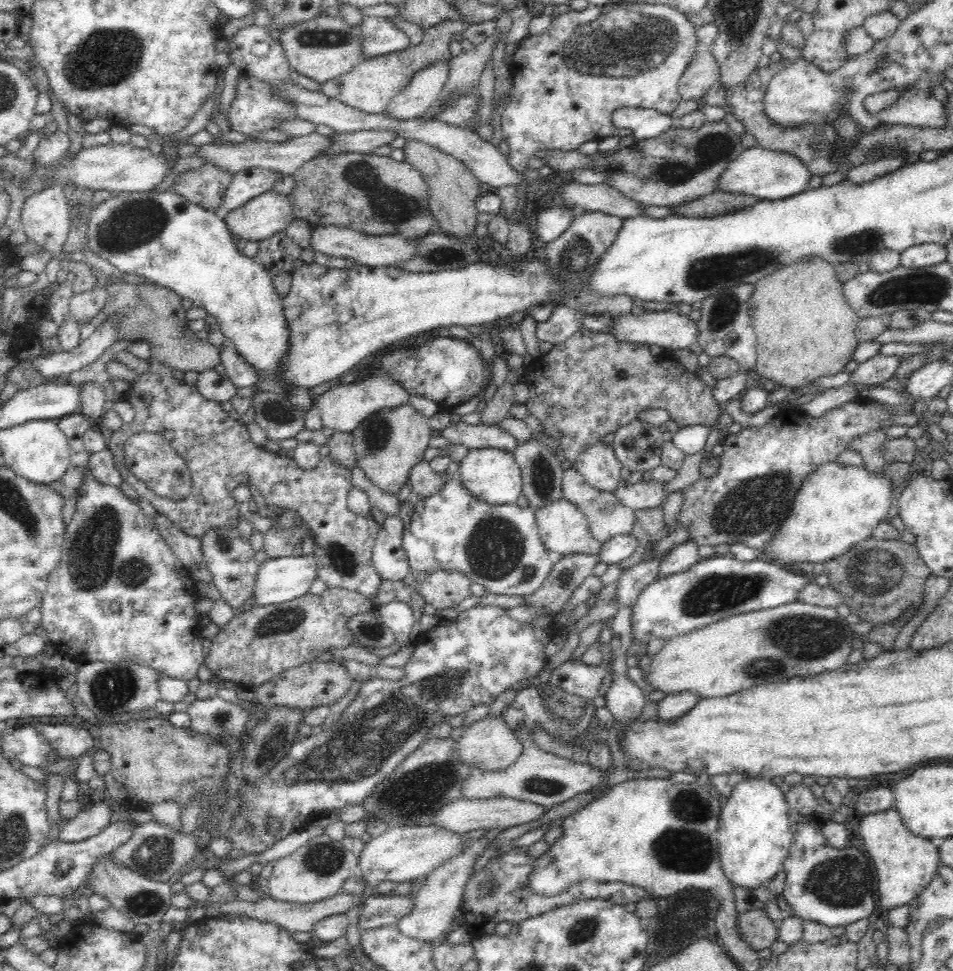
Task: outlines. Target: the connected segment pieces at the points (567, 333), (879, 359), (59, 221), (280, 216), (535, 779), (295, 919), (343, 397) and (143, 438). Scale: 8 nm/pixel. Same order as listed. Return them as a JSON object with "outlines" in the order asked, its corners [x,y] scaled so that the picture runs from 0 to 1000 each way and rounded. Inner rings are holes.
{"outlines":[[[[586,313],[575,330],[563,333],[563,350],[586,354],[596,350],[603,342],[612,338],[610,330],[615,325],[612,319]]],[[[919,366],[901,377],[892,384],[892,396],[906,395],[908,399],[917,399],[925,395],[930,391],[936,390],[948,367],[941,366]]],[[[55,191],[38,199],[29,199],[21,219],[21,235],[28,247],[42,252],[44,257],[54,260],[56,264],[65,257],[73,237],[75,212],[69,203],[70,197],[63,191]]],[[[285,195],[242,216],[235,226],[247,245],[273,249],[299,237],[310,223],[302,203]]],[[[544,746],[537,754],[548,765],[549,773],[544,783],[525,795],[499,794],[495,796],[490,805],[486,807],[487,823],[532,820],[561,826],[569,830],[581,830],[597,822],[602,822],[604,818],[619,814],[621,809],[631,809],[640,797],[640,794],[634,796],[627,791],[619,790],[617,786],[602,786],[599,782],[570,773],[558,763],[557,755],[549,746]]],[[[357,920],[346,925],[341,925],[340,928],[329,929],[323,932],[312,931],[311,929],[294,929],[288,927],[285,924],[281,924],[278,921],[273,923],[273,927],[269,931],[257,929],[256,927],[248,927],[248,929],[241,929],[241,931],[234,931],[231,934],[233,941],[235,942],[256,942],[262,945],[269,945],[272,950],[283,950],[290,952],[300,959],[308,960],[325,960],[329,958],[329,954],[353,941],[362,941],[369,936],[376,928],[377,921],[374,920]]],[[[405,382],[385,385],[374,392],[352,398],[347,402],[332,408],[331,418],[336,423],[338,440],[349,442],[352,445],[369,446],[382,430],[402,421],[413,421],[428,415],[429,405],[413,392]]],[[[149,445],[141,447],[134,451],[129,460],[129,476],[133,482],[147,496],[155,499],[155,503],[165,511],[177,515],[192,515],[199,510],[201,495],[199,495],[199,485],[194,474],[183,464],[183,461],[167,446]]]]}

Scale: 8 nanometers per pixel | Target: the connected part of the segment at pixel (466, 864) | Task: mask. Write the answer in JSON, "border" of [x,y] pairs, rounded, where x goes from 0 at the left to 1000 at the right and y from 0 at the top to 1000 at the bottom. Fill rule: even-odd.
{"border":[[[515,854],[510,863],[497,865],[495,871],[491,875],[487,875],[487,880],[474,884],[470,890],[458,894],[455,899],[447,904],[442,904],[443,915],[435,920],[437,933],[432,937],[432,941],[422,945],[414,952],[416,957],[420,961],[433,966],[437,970],[445,970],[450,975],[450,970],[460,970],[464,968],[472,955],[477,938],[484,931],[488,911],[492,908],[492,901],[501,885],[513,873],[513,869],[523,859],[525,854]]]}

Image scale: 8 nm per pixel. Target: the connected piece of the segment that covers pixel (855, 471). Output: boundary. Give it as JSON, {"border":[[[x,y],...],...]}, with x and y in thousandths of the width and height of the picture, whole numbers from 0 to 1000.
{"border":[[[878,474],[858,480],[838,501],[829,529],[822,536],[807,561],[800,566],[801,573],[818,582],[827,583],[833,579],[864,580],[886,571],[897,560],[915,553],[919,542],[930,537],[933,524],[940,520],[940,514],[937,512],[939,503],[935,492],[927,487],[927,483],[917,486],[912,485],[906,478],[898,480],[880,477]]]}

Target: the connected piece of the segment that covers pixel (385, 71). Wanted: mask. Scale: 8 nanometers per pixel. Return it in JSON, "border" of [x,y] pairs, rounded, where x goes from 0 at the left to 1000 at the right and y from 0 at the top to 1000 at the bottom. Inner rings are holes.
{"border":[[[474,21],[465,22],[458,27],[445,30],[445,40],[437,46],[430,46],[424,51],[409,56],[399,56],[378,63],[371,71],[355,80],[336,85],[337,95],[346,101],[356,103],[370,112],[390,116],[404,115],[409,104],[428,87],[428,82],[449,66],[458,62],[470,62],[474,60],[470,44],[476,34],[485,35],[493,29],[491,24]]]}

